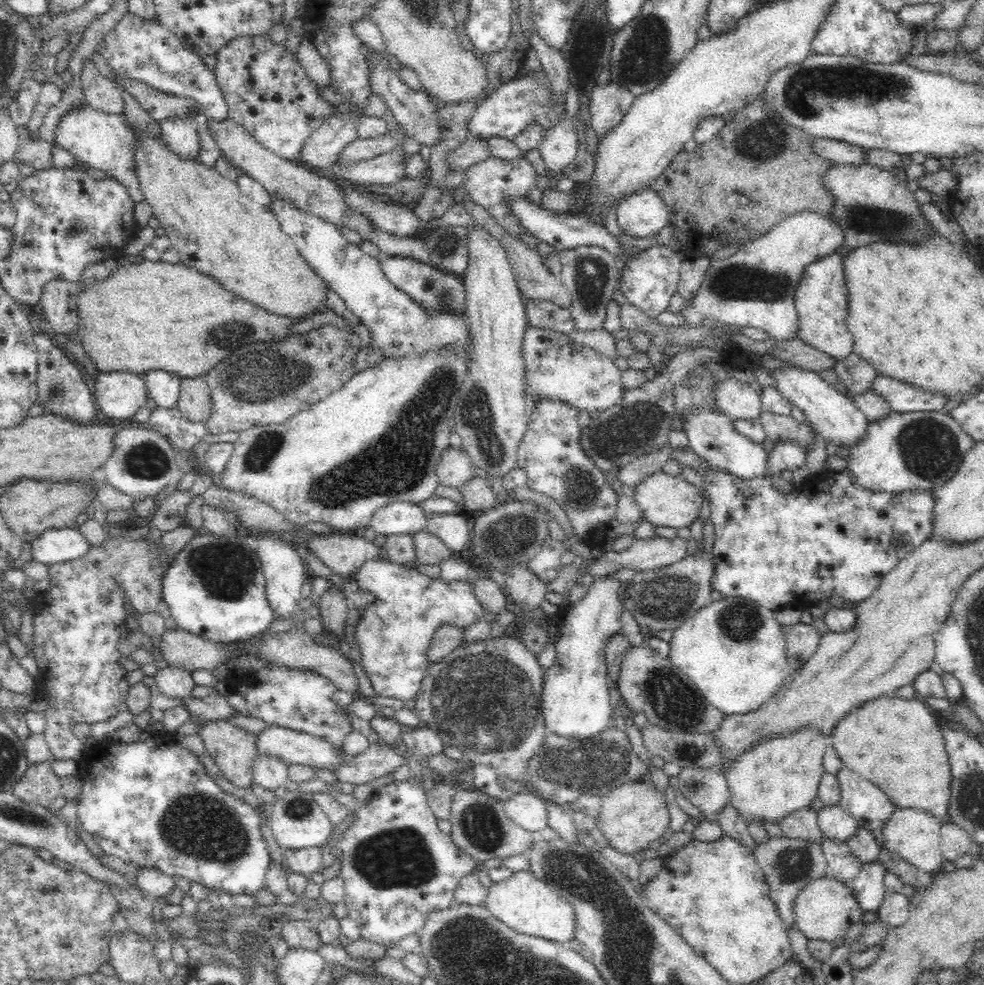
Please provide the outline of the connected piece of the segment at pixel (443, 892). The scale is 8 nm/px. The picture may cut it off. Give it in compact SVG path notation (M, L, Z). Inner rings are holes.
M411 775L404 781L389 783L378 788L378 792L364 802L357 802L351 794L345 794L334 787L326 792L357 816L353 826L344 832L338 844L342 851L338 875L345 885L344 903L348 908L348 916L357 922L362 939L386 948L395 946L405 936L417 934L428 909L448 908L454 899L458 882L473 873L477 864L456 847L450 835L440 831L438 818L427 803L427 791L421 781L422 779Z

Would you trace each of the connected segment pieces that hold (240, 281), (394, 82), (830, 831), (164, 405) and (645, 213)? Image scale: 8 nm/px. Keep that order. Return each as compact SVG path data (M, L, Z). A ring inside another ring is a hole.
M138 132L138 136L141 137L140 151L137 152L137 177L141 181L141 190L144 200L150 203L152 206L153 215L158 219L160 226L166 230L166 236L170 239L171 248L178 252L179 260L186 264L188 267L196 269L198 272L202 272L206 276L210 276L223 287L223 290L228 290L228 294L234 298L244 298L244 300L250 300L254 302L256 306L260 306L268 312L278 315L279 317L286 317L287 319L304 320L315 313L324 311L326 306L326 291L327 284L320 278L316 271L305 261L305 258L298 252L297 244L294 244L293 237L286 233L281 227L281 221L277 219L272 210L263 206L260 203L254 202L246 193L243 193L238 188L237 182L224 178L216 168L208 168L203 164L197 162L197 160L184 160L180 159L165 144L166 141L161 139L154 140L148 137L147 134Z
M374 52L373 63L376 65L372 72L374 94L385 101L386 106L392 111L400 126L402 126L403 130L406 130L407 137L430 147L440 143L442 141L442 126L440 126L440 117L436 113L436 108L438 108L436 101L425 90L416 91L408 88L402 82L397 71L390 69L388 56Z
M838 805L825 806L817 813L817 822L824 839L842 843L853 838L859 825L850 813L841 810Z
M154 370L142 374L149 390L151 404L160 409L177 408L183 379L164 370Z
M652 188L632 193L620 200L616 214L620 229L638 238L657 235L669 220L662 197Z

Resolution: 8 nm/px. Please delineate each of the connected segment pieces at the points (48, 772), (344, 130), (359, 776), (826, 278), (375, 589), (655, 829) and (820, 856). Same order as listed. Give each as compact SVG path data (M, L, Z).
M40 762L40 764L32 764L27 768L24 776L13 784L13 793L18 799L26 801L30 804L41 804L47 810L52 804L54 798L60 795L60 788L63 784L62 779L54 773L50 766L52 762Z
M356 111L356 114L348 112L335 118L328 117L304 142L296 162L304 162L326 173L334 160L338 160L344 146L359 138L356 131L357 118L362 115L362 112Z
M387 742L370 743L369 747L350 758L344 766L337 770L330 768L342 782L351 782L354 785L366 784L380 778L391 775L400 766L408 764L407 758L402 757L396 749Z
M832 253L809 264L798 282L794 300L801 323L797 339L838 360L853 352L853 334L849 332L845 321L848 314L849 288L846 287L844 256Z
M366 560L355 573L358 588L376 597L368 607L362 620L355 627L355 636L360 646L360 663L377 696L398 698L410 703L416 696L425 678L429 649L434 631L443 624L458 626L461 629L484 620L484 609L479 605L470 583L465 580L445 583L444 577L432 578L418 571L417 567L388 561Z
M649 777L645 780L624 782L601 797L601 810L595 824L612 849L632 856L643 853L651 842L661 839L669 826L670 816L664 794L654 789Z
M771 838L764 843L758 843L753 851L758 866L766 875L766 883L770 890L770 898L776 904L778 914L783 920L786 928L795 924L793 919L793 900L796 900L802 888L812 880L817 880L828 876L826 858L822 851L822 844L812 841L793 840L787 838Z

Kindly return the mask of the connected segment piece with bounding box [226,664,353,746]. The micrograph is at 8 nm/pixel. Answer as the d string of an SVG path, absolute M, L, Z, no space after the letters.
M266 664L259 670L232 670L226 680L230 690L246 697L249 714L261 718L269 725L325 737L338 746L341 746L344 737L353 731L345 710L330 698L338 688L321 674Z

